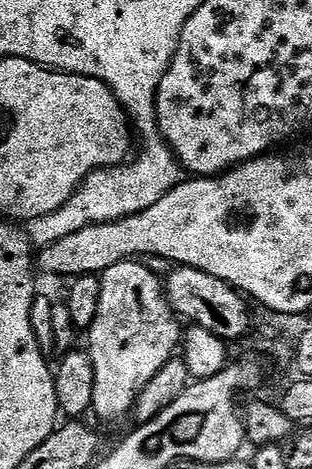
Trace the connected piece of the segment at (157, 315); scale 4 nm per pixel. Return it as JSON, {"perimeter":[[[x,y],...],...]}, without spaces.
{"perimeter":[[[125,261],[106,269],[100,275],[98,317],[87,332],[92,364],[94,365],[94,401],[92,411],[108,423],[116,423],[123,415],[133,414],[136,398],[154,381],[154,377],[177,354],[182,343],[182,327],[178,316],[164,294],[164,283],[140,261]]]}

